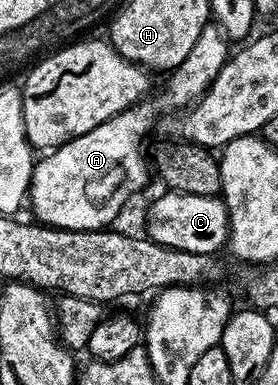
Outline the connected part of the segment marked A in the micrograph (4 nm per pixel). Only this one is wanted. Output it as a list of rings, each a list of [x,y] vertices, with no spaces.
[[[210,22],[205,25],[203,34],[199,34],[199,42],[191,46],[191,54],[183,58],[183,62],[177,68],[168,73],[169,81],[165,84],[165,92],[157,97],[140,100],[138,104],[132,104],[127,110],[115,114],[107,122],[95,126],[87,134],[77,136],[66,144],[60,144],[58,148],[52,149],[48,154],[36,161],[33,166],[33,176],[29,179],[29,191],[27,193],[28,203],[33,203],[33,212],[38,221],[51,228],[63,228],[67,231],[95,231],[97,229],[108,229],[113,223],[117,212],[131,195],[142,191],[150,183],[151,164],[145,161],[141,153],[141,136],[145,136],[153,128],[160,112],[173,112],[184,110],[200,100],[204,92],[209,89],[209,83],[219,74],[219,70],[225,65],[231,55],[230,41],[216,23]]]

